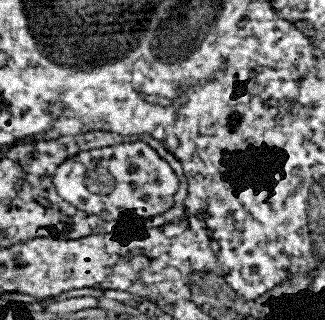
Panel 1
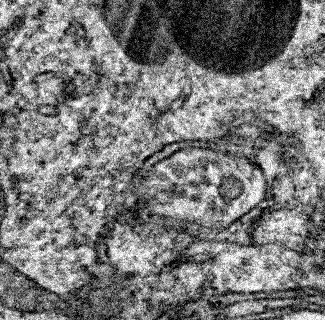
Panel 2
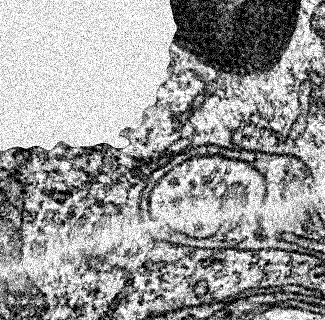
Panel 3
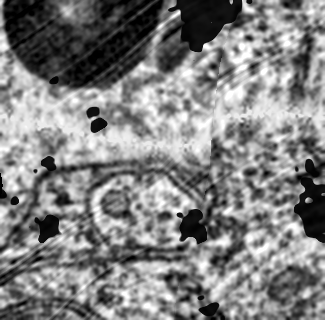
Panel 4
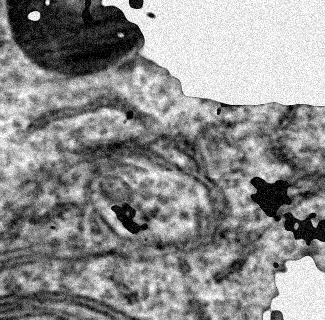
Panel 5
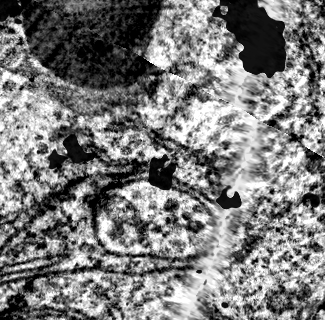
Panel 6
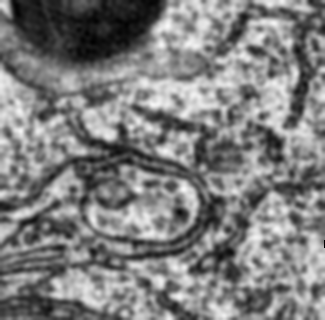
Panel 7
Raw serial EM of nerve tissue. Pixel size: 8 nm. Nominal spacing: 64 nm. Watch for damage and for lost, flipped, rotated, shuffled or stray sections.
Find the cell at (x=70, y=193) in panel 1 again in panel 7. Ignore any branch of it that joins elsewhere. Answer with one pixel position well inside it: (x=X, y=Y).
(x=164, y=208)

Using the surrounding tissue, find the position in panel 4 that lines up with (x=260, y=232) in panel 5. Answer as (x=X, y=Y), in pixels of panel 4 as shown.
(x=259, y=210)

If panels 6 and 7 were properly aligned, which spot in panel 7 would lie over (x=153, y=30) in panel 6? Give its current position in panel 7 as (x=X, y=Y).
(x=159, y=26)

